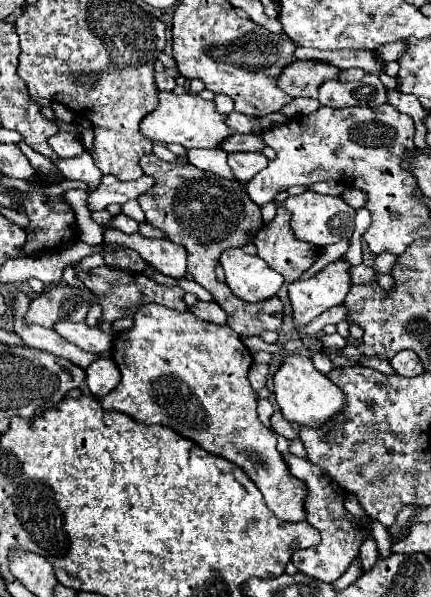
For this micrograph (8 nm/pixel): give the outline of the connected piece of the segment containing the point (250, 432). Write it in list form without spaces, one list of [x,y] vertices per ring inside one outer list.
[[[151,303],[135,313],[133,329],[121,333],[113,341],[113,359],[121,371],[121,381],[109,395],[101,397],[105,411],[127,413],[143,425],[163,425],[195,441],[205,451],[241,467],[263,493],[267,507],[281,521],[305,521],[307,509],[303,507],[303,499],[307,497],[307,487],[303,487],[303,483],[299,483],[299,479],[287,471],[287,463],[283,463],[283,455],[277,451],[275,431],[267,427],[257,415],[259,397],[247,379],[253,357],[251,351],[241,343],[239,335],[231,331],[231,327],[201,321],[199,317],[191,315],[191,311],[177,313]]]

